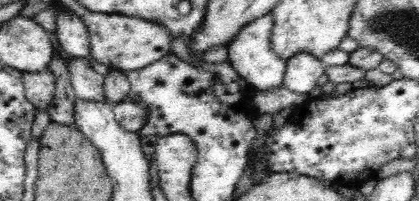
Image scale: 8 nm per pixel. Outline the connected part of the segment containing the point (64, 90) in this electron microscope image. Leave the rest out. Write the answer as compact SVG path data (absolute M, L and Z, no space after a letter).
M57 51L54 52L48 68L56 77L56 90L46 112L51 121L77 128L74 122L74 101L77 97L72 89L67 66Z

